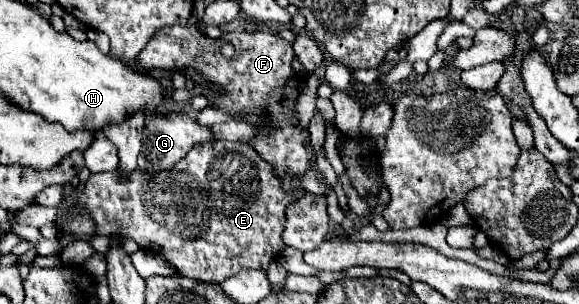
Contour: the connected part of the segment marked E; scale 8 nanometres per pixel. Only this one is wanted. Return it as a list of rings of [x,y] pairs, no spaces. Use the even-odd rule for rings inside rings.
[[[212,141],[194,145],[182,161],[166,171],[148,173],[136,169],[130,175],[124,175],[120,169],[114,169],[110,173],[94,173],[86,183],[82,201],[74,209],[58,215],[74,217],[74,213],[86,205],[86,209],[90,209],[90,217],[94,217],[94,223],[98,225],[98,235],[122,233],[134,239],[140,249],[170,261],[180,275],[214,283],[236,275],[244,267],[268,269],[270,261],[280,257],[284,251],[280,241],[282,221],[286,219],[284,209],[300,195],[304,193],[282,193],[270,165],[266,165],[266,161],[262,161],[250,145]]]

